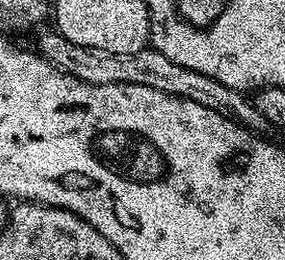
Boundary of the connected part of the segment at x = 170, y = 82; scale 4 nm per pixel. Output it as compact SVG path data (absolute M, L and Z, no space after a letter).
M55 29L41 30L39 35L40 40L34 44L38 54L50 61L50 65L78 77L78 81L86 81L90 85L146 85L150 89L158 89L158 93L170 93L174 97L195 101L197 105L206 105L206 109L214 109L214 113L222 113L227 119L241 123L243 127L258 135L269 134L266 117L262 117L262 113L254 109L251 98L245 92L230 89L222 85L222 81L206 77L206 73L194 73L194 69L186 69L186 65L177 65L175 61L170 61L170 57L154 50L151 45L138 53L106 53L106 49L74 45L74 41L66 41L66 37L62 37Z

